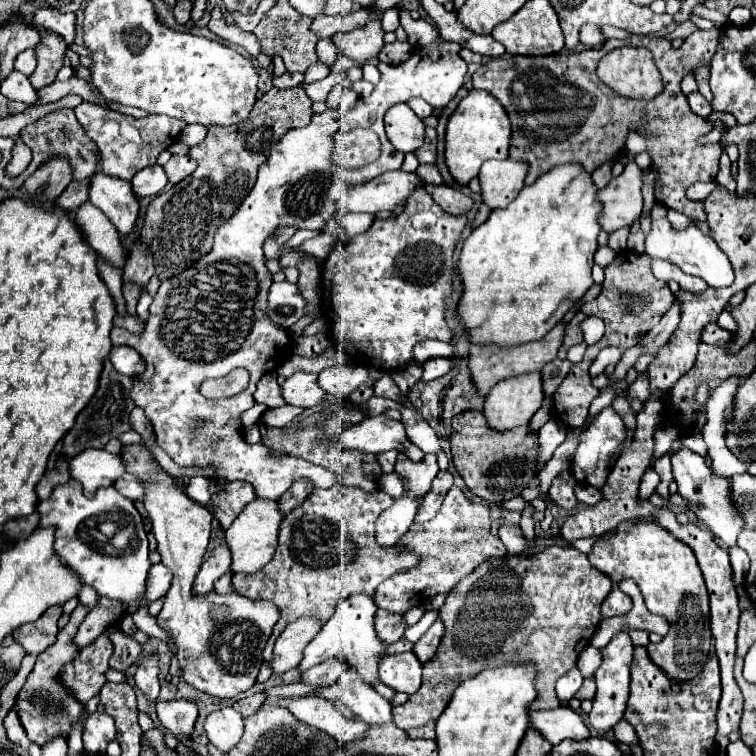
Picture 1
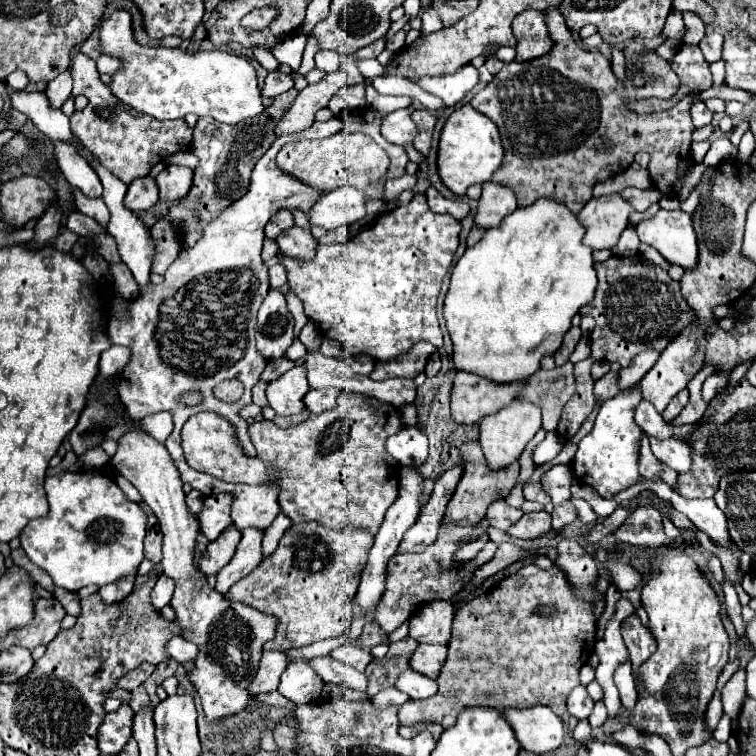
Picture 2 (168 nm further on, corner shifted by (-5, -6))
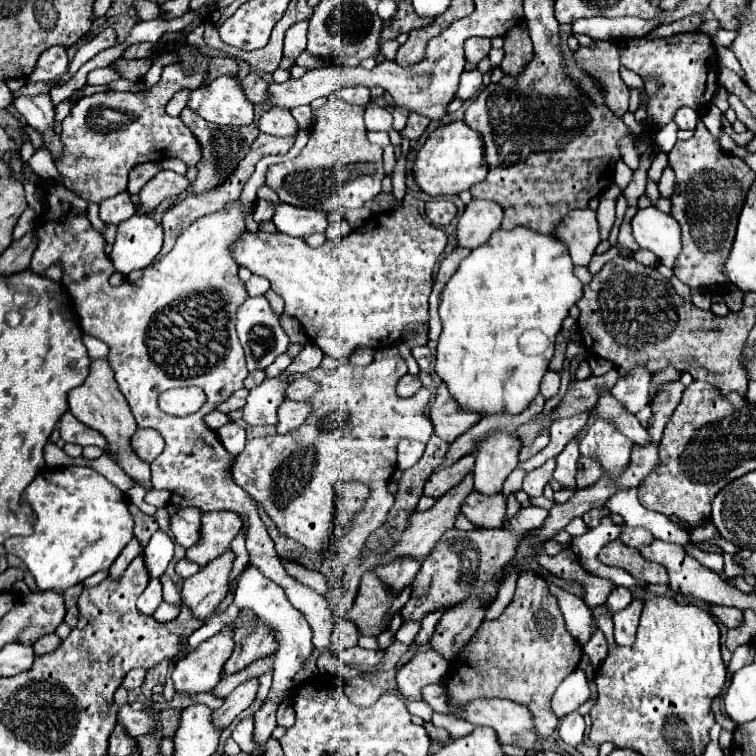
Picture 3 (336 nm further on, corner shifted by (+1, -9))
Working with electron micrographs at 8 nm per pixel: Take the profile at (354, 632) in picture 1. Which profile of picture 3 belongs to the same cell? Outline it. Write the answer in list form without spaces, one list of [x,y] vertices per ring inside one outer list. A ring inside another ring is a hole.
[[[266,701],[262,709],[254,715],[254,741],[258,743],[258,751],[262,751],[262,755],[266,753],[266,741],[276,729],[276,709],[276,703]]]

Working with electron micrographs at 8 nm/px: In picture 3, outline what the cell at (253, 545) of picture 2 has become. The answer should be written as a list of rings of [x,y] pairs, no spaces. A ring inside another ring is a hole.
[[[226,551],[184,581],[184,587],[180,591],[182,605],[192,611],[194,619],[206,621],[224,601],[224,595],[228,593],[228,575],[234,557],[236,555],[232,551]]]

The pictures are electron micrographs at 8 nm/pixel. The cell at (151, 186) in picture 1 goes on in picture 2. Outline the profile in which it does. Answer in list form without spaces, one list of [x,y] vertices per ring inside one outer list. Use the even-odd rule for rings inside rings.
[[[144,176],[140,180],[134,180],[128,186],[126,198],[124,198],[124,206],[128,210],[134,212],[142,212],[148,210],[150,206],[154,206],[158,202],[158,188],[156,188],[156,180],[152,176]]]

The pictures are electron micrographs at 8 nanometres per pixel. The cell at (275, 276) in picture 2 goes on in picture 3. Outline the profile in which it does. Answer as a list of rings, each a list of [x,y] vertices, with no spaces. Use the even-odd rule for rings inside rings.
[[[252,275],[252,277],[244,283],[244,287],[246,287],[246,291],[248,291],[250,297],[256,297],[256,295],[264,295],[264,293],[270,289],[270,283],[268,283],[268,279],[262,279],[262,277]]]

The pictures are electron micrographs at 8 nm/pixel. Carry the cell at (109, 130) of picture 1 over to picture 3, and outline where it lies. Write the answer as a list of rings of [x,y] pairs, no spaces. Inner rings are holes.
[[[166,65],[160,83],[146,91],[146,95],[116,91],[80,99],[76,105],[72,105],[70,115],[62,121],[64,131],[60,139],[64,151],[62,163],[56,163],[56,169],[62,175],[62,185],[88,203],[102,203],[104,199],[126,191],[128,173],[138,163],[178,157],[188,167],[194,167],[202,155],[200,143],[182,123],[182,119],[170,117],[164,107],[176,91],[184,87],[198,87],[206,77],[206,73],[186,77],[180,65]]]

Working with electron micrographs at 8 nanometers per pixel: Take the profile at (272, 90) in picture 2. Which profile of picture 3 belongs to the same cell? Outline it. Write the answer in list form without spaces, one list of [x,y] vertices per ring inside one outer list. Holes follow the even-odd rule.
[[[248,73],[244,79],[240,79],[240,83],[242,83],[242,91],[248,93],[248,99],[252,103],[260,103],[260,99],[266,99],[268,83],[256,73]]]

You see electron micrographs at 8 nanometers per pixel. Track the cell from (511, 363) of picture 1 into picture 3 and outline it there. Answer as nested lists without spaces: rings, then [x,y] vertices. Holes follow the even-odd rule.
[[[440,385],[436,391],[436,399],[430,407],[430,421],[434,425],[434,433],[440,439],[446,439],[446,443],[454,443],[456,437],[460,437],[480,421],[480,415],[466,413],[460,407],[456,407],[456,401],[448,393],[448,389]]]

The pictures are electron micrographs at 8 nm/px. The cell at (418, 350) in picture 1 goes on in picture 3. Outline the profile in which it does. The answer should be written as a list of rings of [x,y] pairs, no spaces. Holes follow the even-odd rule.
[[[394,345],[394,347],[378,349],[374,355],[374,361],[366,367],[344,365],[344,367],[338,367],[332,371],[316,367],[314,371],[294,375],[294,379],[306,377],[306,379],[314,381],[316,385],[320,385],[320,389],[306,399],[312,405],[312,413],[308,415],[306,423],[302,423],[302,427],[298,427],[290,433],[250,439],[246,443],[244,451],[236,457],[234,483],[238,483],[258,505],[262,505],[262,509],[276,523],[276,529],[282,535],[302,543],[304,547],[308,547],[314,553],[320,553],[320,549],[328,547],[328,543],[330,543],[330,529],[334,525],[334,499],[336,499],[334,483],[338,479],[344,479],[344,481],[356,479],[356,481],[368,483],[372,493],[366,499],[362,511],[354,517],[350,533],[342,539],[342,543],[338,545],[338,549],[332,555],[338,561],[338,565],[348,565],[350,561],[358,559],[368,535],[374,533],[376,527],[380,527],[386,521],[388,509],[394,503],[394,495],[390,495],[386,491],[386,483],[390,481],[390,477],[396,469],[394,467],[396,465],[396,445],[402,439],[420,439],[420,441],[428,443],[428,439],[432,435],[432,423],[428,417],[424,417],[432,393],[423,387],[408,398],[396,395],[398,379],[406,373],[408,373],[408,367],[406,367],[404,359],[398,355],[398,347]]]

